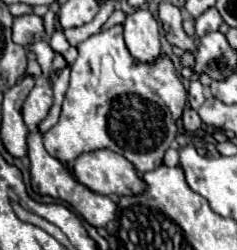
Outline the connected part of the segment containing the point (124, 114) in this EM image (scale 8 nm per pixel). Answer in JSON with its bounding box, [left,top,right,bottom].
[43,26,187,174]

